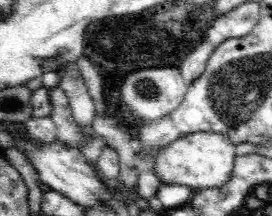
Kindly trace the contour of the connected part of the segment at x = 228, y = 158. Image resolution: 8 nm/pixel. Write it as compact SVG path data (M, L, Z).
M196 132L166 145L157 154L151 171L162 184L180 184L192 190L215 188L230 180L235 157L235 145L225 135Z

